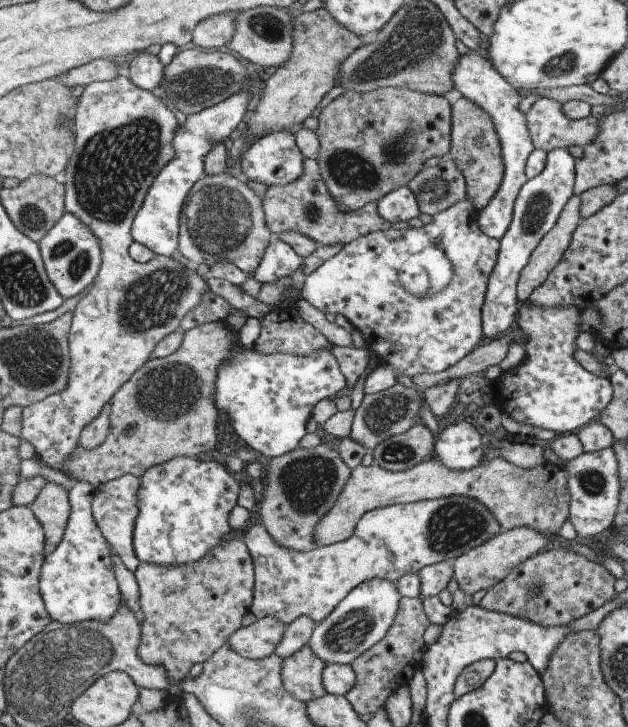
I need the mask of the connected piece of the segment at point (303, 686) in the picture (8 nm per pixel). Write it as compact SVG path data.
M307 642L286 656L280 666L282 687L298 701L307 702L324 692L321 673L324 662L313 654Z

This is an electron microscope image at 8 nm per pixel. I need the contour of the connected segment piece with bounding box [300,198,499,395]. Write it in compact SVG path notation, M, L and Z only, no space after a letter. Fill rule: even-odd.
M465 198L453 206L432 216L433 222L423 228L407 228L407 230L387 229L373 231L344 244L331 258L328 258L313 272L305 275L300 288L300 298L331 316L341 314L359 330L368 348L377 356L382 364L371 370L364 379L365 395L381 392L397 384L397 375L425 372L441 372L453 366L463 355L471 352L479 343L484 342L480 327L480 306L484 301L488 276L494 267L499 241L485 236L477 226L479 211ZM438 245L445 252L452 267L450 281L433 294L415 296L397 283L398 271L402 264L413 253L418 253L427 246Z

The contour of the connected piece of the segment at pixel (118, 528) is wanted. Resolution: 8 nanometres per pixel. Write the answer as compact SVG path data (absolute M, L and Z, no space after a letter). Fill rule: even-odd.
M124 474L121 477L105 481L103 485L97 485L92 490L92 502L89 510L92 511L93 522L96 522L100 533L111 550L121 559L121 566L125 570L132 571L139 562L131 548L130 538L134 518L137 516L137 490L141 488L138 477Z

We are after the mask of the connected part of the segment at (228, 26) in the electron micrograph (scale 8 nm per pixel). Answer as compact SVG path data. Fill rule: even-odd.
M229 11L201 19L192 30L191 44L206 51L225 47L233 36L234 19L238 14L237 11Z

